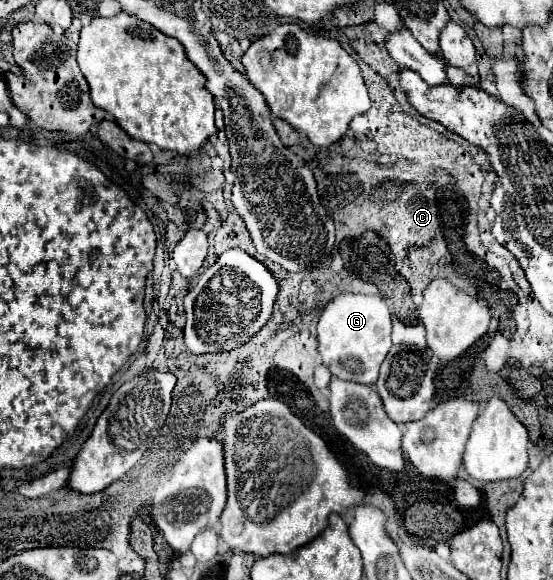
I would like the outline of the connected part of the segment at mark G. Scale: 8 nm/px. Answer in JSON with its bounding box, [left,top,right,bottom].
[318,293,392,385]

